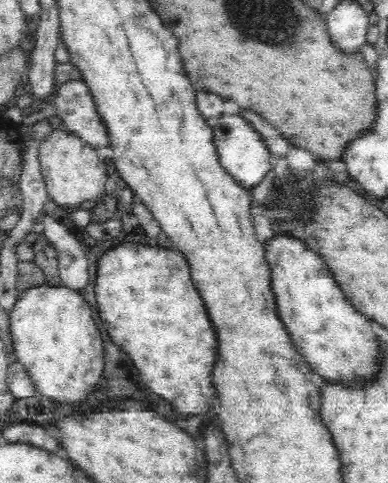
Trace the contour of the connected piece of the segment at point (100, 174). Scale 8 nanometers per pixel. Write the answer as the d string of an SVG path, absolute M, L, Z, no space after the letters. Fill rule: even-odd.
M62 126L53 128L51 134L40 142L39 162L49 200L55 202L57 206L68 206L69 208L84 207L105 192L105 181L107 179L106 162L97 156L96 150L91 145L88 145L75 133L71 133Z

